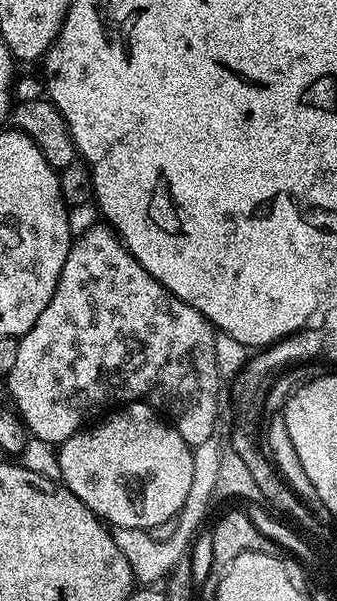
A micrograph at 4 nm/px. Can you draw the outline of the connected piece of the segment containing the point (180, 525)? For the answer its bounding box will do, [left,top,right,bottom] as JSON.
[113,439,222,583]

